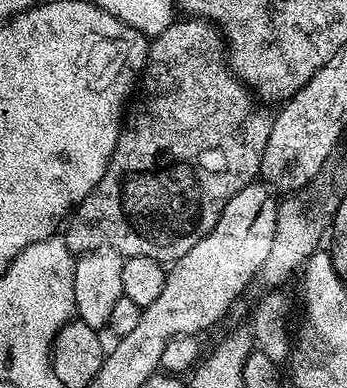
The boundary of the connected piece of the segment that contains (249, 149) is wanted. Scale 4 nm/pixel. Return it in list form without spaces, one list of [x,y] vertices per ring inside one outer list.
[[[181,17],[163,33],[152,36],[139,95],[140,91],[141,103],[132,104],[133,112],[131,107],[99,185],[75,208],[64,228],[65,244],[74,256],[102,246],[112,247],[122,257],[149,257],[172,265],[215,229],[223,205],[261,174],[273,115],[261,115],[260,109],[253,107],[255,99],[249,88],[229,70],[227,44],[216,23]]]

